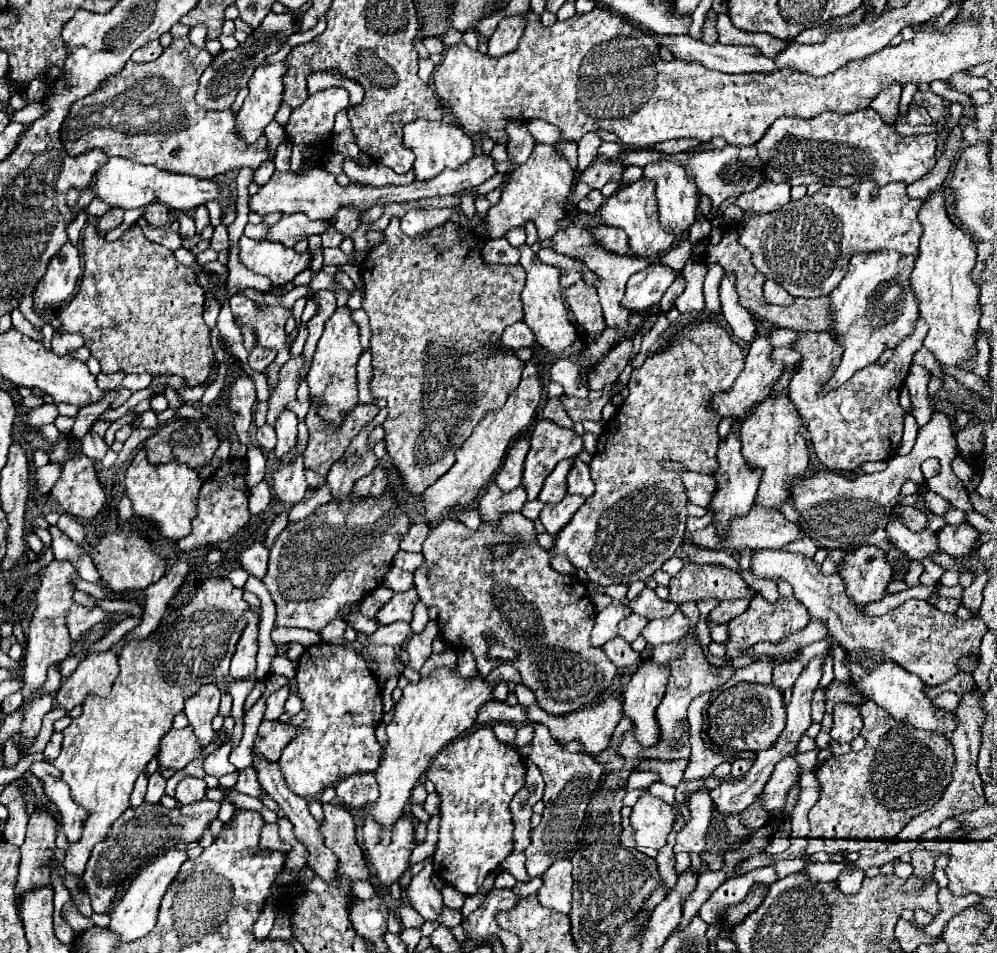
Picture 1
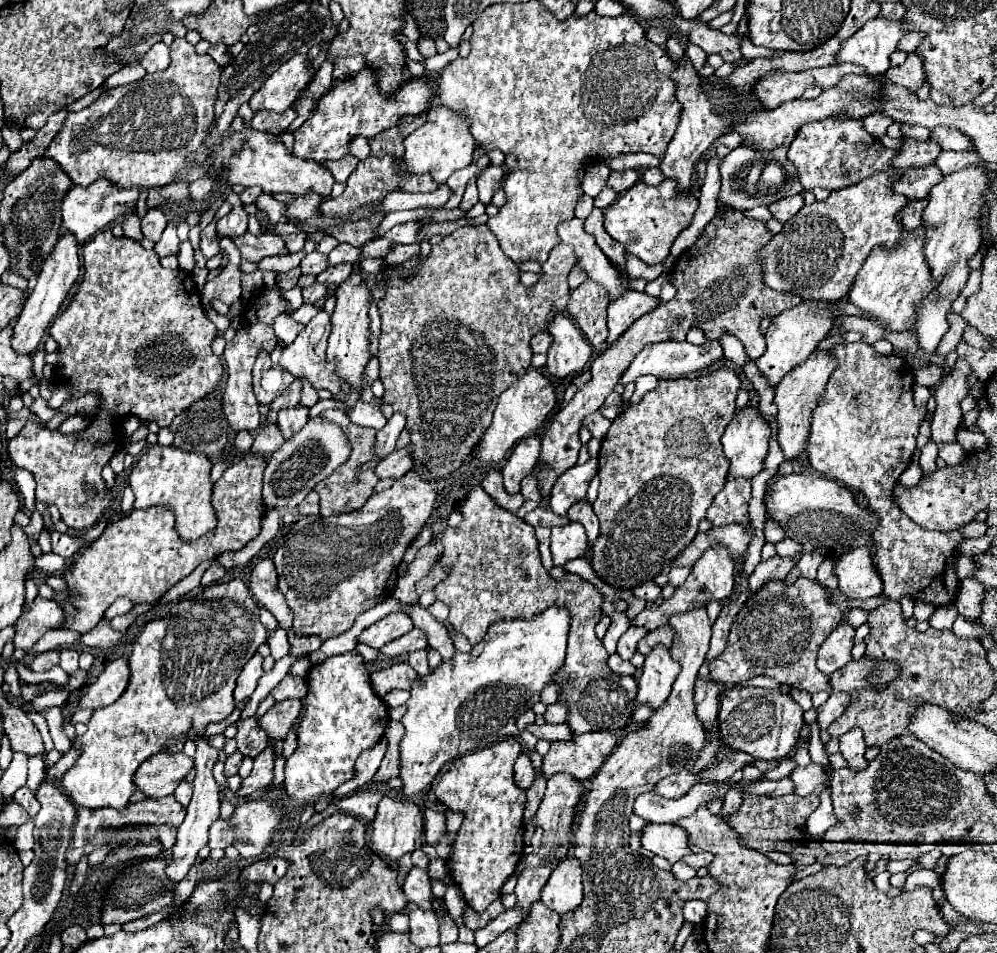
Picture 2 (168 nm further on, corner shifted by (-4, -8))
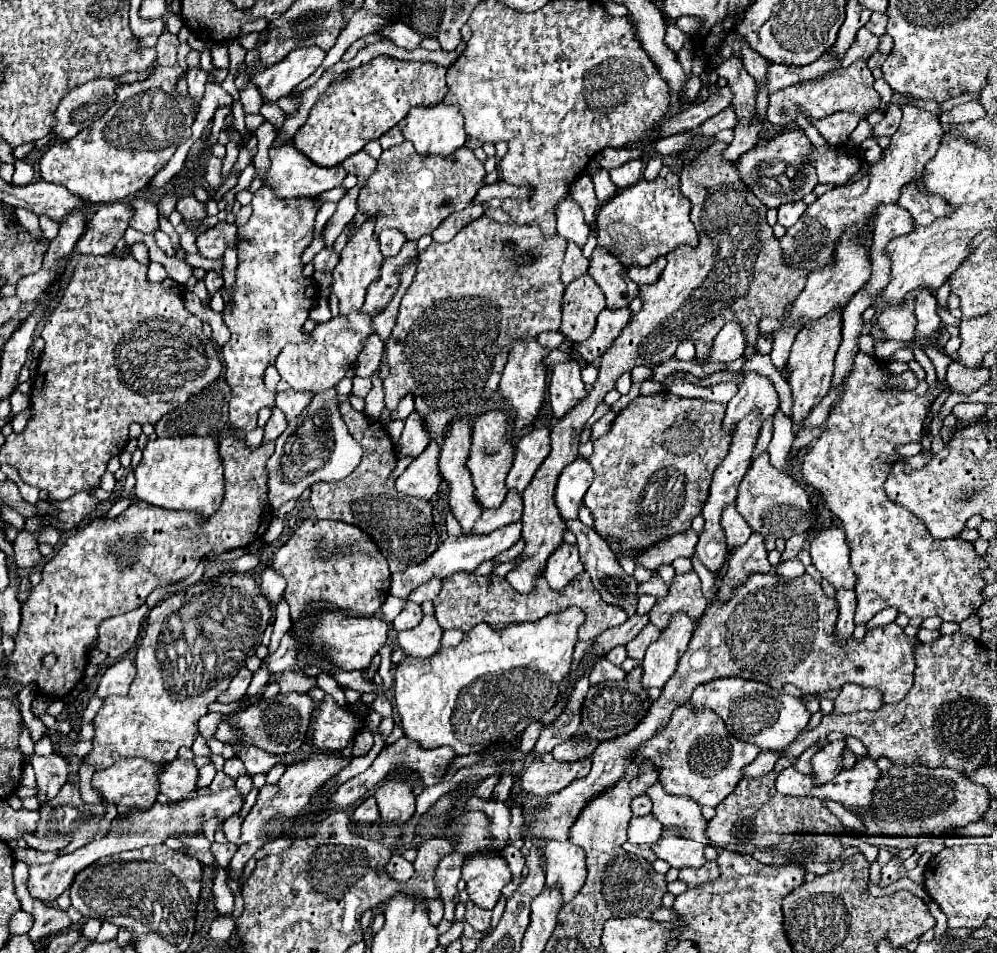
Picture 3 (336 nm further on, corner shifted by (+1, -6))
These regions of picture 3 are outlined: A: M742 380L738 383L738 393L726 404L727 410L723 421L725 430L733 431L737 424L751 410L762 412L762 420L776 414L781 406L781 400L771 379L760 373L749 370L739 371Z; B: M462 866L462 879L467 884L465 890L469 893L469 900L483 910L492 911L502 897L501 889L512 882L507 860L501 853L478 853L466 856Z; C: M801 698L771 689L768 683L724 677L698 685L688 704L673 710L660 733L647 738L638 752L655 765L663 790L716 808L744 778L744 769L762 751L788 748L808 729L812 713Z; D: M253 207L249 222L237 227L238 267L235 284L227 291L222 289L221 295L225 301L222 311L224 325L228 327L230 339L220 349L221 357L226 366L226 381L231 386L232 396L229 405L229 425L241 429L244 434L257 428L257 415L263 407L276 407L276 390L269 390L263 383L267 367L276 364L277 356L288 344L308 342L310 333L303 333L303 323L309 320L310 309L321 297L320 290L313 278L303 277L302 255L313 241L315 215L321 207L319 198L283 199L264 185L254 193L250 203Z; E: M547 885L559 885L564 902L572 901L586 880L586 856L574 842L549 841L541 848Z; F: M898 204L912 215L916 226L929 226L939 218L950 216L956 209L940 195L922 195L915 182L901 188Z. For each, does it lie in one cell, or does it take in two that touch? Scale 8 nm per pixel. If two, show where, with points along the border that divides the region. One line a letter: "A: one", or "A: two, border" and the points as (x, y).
A: one
B: one
C: two, border (687, 705), (698, 709), (708, 708), (724, 722), (734, 736), (754, 743), (762, 750)
D: one
E: one
F: one

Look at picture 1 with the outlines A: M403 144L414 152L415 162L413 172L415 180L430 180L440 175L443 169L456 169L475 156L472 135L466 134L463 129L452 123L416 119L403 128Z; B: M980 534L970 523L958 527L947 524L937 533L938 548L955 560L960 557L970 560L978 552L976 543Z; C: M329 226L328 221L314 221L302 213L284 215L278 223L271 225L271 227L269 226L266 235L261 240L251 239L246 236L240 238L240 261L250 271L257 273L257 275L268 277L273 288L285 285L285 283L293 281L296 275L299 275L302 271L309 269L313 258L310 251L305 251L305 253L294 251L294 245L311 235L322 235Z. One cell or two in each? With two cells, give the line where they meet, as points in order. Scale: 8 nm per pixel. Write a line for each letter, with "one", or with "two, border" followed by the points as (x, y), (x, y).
A: one
B: one
C: two, border (262, 239), (280, 242), (284, 246), (292, 248)

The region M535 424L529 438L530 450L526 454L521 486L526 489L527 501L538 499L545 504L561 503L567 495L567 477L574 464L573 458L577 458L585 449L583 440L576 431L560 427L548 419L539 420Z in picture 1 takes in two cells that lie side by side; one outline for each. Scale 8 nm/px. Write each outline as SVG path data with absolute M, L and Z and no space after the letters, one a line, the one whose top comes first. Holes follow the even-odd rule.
M548 419L539 420L535 424L533 433L529 438L530 450L526 454L524 469L522 471L521 486L524 486L524 489L526 489L527 501L537 499L542 490L544 480L554 471L558 462L577 458L579 453L585 449L583 447L583 440L576 434L576 431L560 427L560 425Z
M573 458L562 460L556 464L554 471L544 480L542 490L537 497L541 503L561 503L564 496L567 495L567 477L573 464Z

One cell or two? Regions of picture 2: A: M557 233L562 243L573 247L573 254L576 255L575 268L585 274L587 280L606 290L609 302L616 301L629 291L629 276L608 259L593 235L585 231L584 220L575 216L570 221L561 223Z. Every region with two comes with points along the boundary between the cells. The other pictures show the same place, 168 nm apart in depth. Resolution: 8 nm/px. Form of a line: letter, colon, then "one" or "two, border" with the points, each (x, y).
A: one

